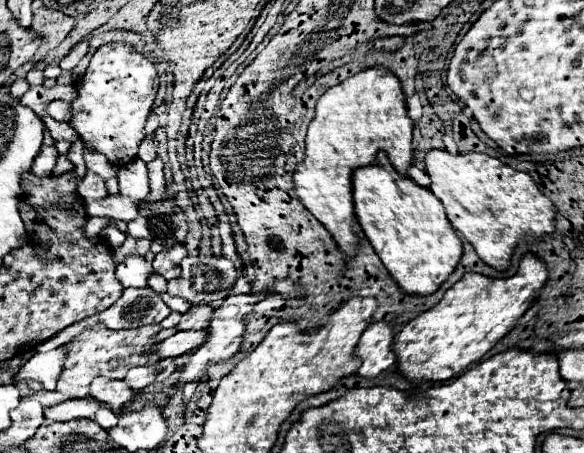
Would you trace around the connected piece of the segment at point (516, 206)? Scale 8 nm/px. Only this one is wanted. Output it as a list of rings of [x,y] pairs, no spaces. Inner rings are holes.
[[[429,150],[425,154],[425,172],[431,178],[431,192],[445,204],[451,226],[475,248],[479,258],[495,270],[509,268],[509,258],[523,236],[539,238],[555,230],[555,208],[543,196],[531,176],[487,154],[449,154],[447,150]]]

